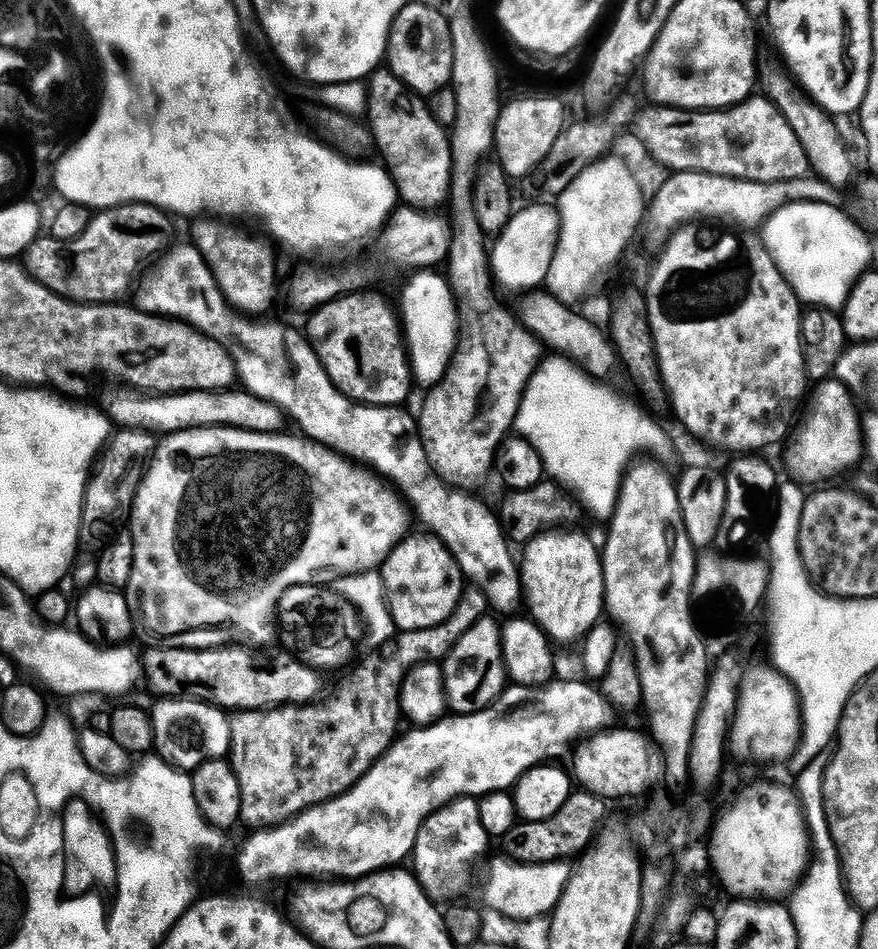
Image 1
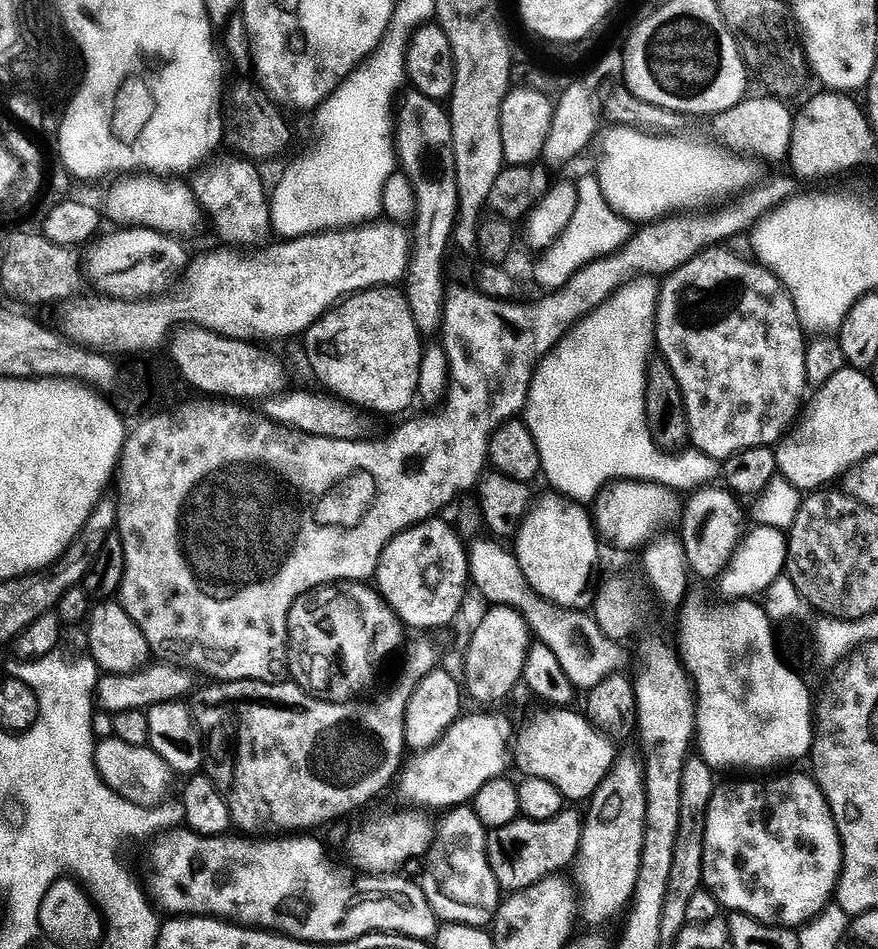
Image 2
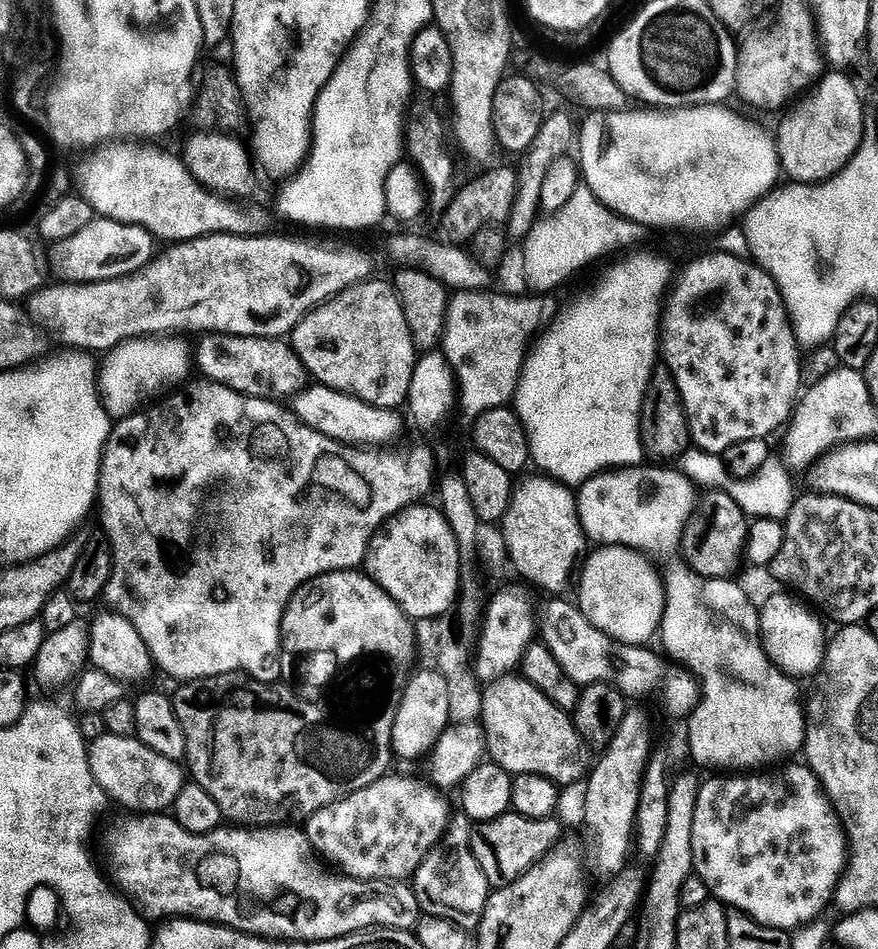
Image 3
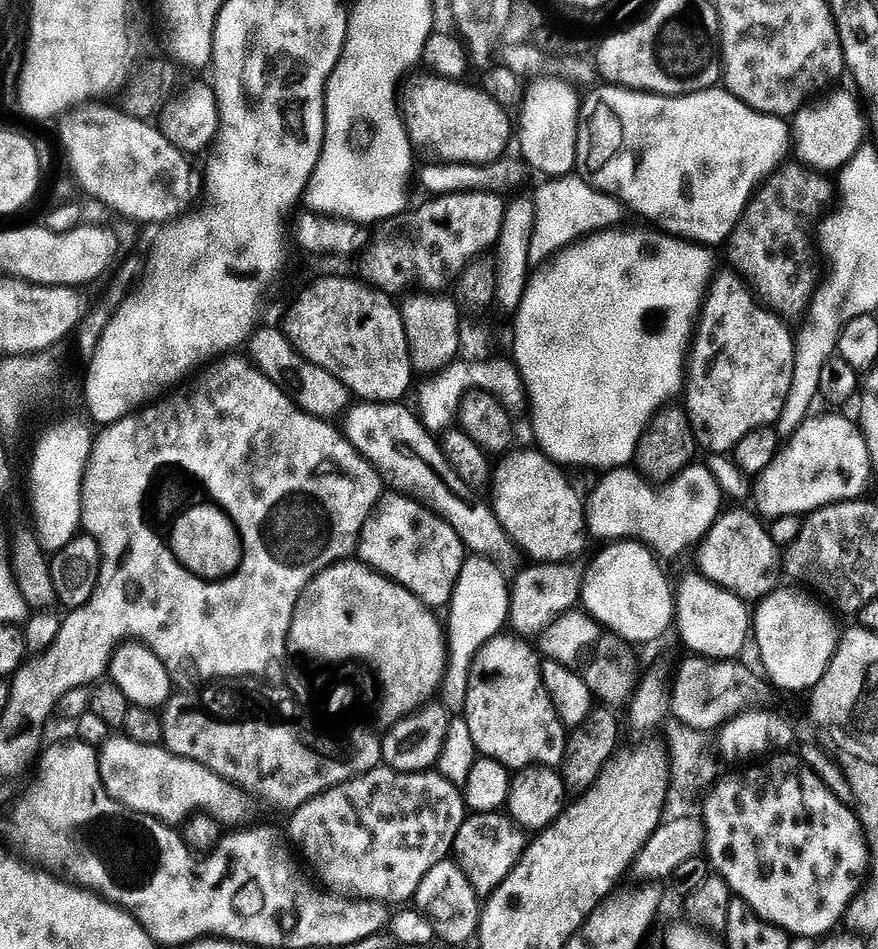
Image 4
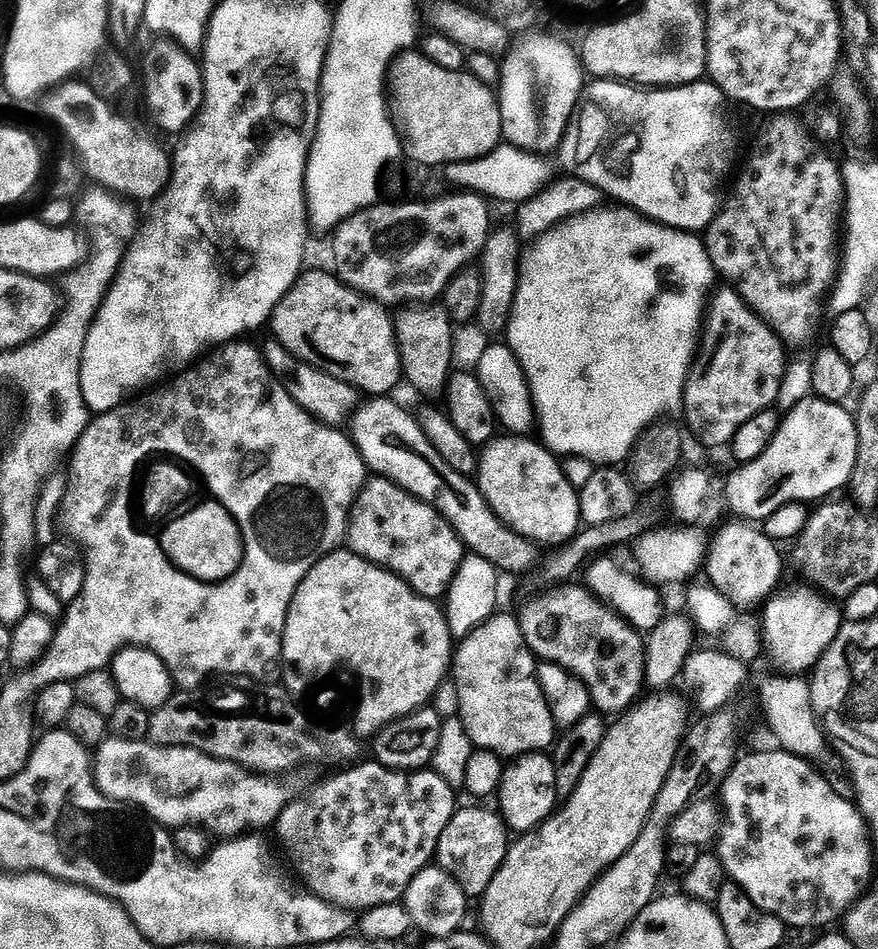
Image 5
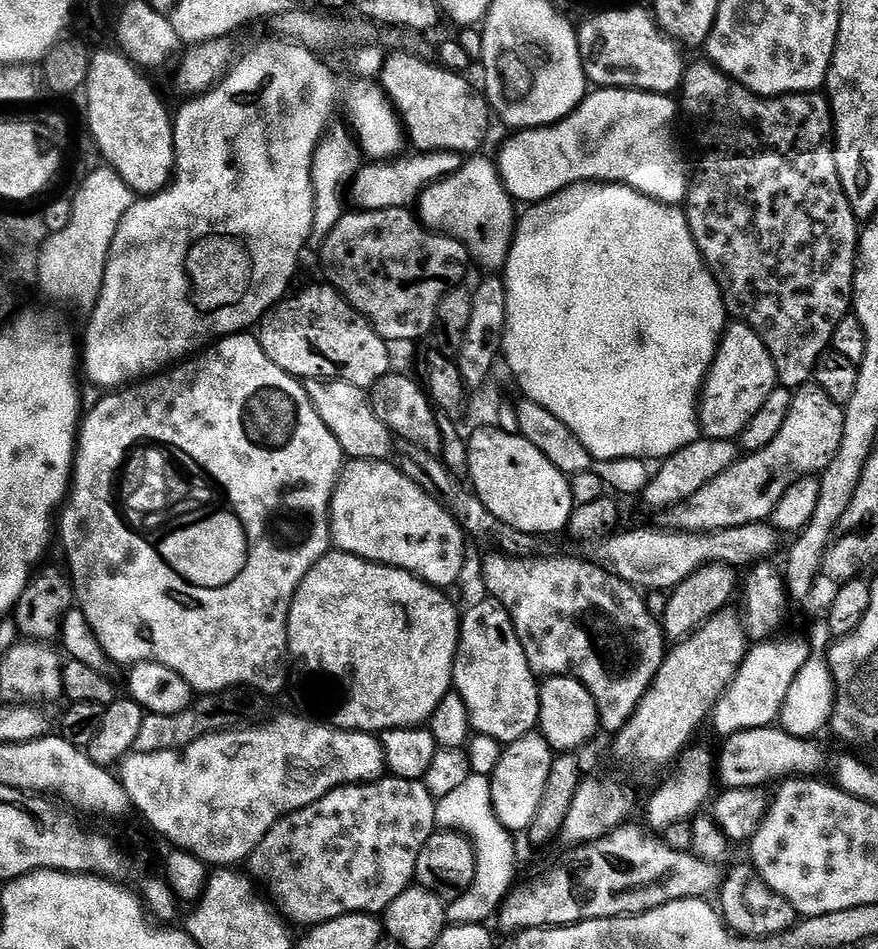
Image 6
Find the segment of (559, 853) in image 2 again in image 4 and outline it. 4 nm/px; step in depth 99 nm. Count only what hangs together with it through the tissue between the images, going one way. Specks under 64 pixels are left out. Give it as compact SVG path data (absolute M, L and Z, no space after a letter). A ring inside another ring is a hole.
M503 811L468 814L465 815L462 826L454 837L454 858L466 876L470 878L470 886L474 886L476 895L487 898L508 877L510 870L514 870L514 866L518 866L522 854L528 849L529 839L529 833L519 824L514 823L512 817Z

